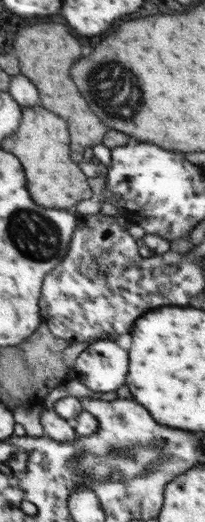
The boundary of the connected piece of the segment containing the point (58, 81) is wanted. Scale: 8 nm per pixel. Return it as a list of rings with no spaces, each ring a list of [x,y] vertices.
[[[36,24],[24,28],[16,38],[16,54],[22,62],[22,72],[32,78],[32,82],[40,88],[42,106],[67,120],[71,131],[71,156],[78,162],[89,159],[89,149],[103,144],[108,132],[108,126],[90,110],[88,102],[80,94],[78,86],[74,84],[70,70],[76,60],[82,58],[84,50],[80,40],[74,36],[70,26],[64,24]]]

